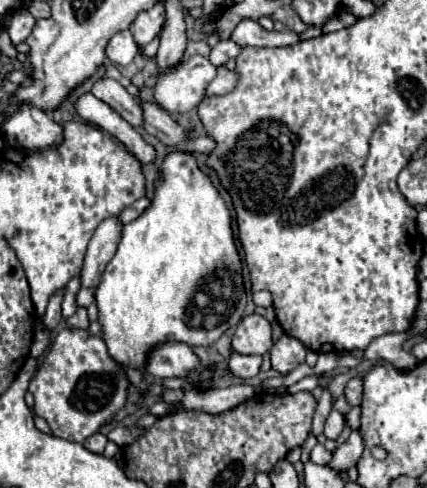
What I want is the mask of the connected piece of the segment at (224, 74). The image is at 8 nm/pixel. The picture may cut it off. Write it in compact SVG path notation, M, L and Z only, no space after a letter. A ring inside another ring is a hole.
M220 67L220 71L218 71L218 77L214 79L214 83L210 83L210 85L208 85L206 93L208 93L208 95L210 95L212 91L214 91L216 95L222 95L222 93L228 93L230 89L234 89L236 81L238 81L238 75L236 75L234 71L228 71L228 69Z

